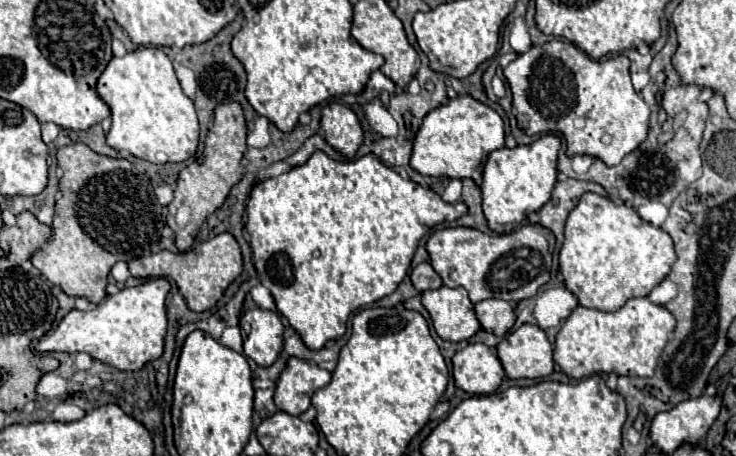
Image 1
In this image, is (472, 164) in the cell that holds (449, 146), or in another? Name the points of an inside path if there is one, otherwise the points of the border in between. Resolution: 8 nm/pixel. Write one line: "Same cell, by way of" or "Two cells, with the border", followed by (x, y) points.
Same cell, by way of (467, 164)

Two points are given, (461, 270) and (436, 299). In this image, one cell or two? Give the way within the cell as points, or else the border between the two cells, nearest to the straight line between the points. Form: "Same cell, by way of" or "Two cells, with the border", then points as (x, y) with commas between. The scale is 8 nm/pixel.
Two cells, with the border (443, 285), (449, 286), (450, 288), (465, 288), (468, 291), (468, 296), (470, 297), (470, 300), (475, 305)

